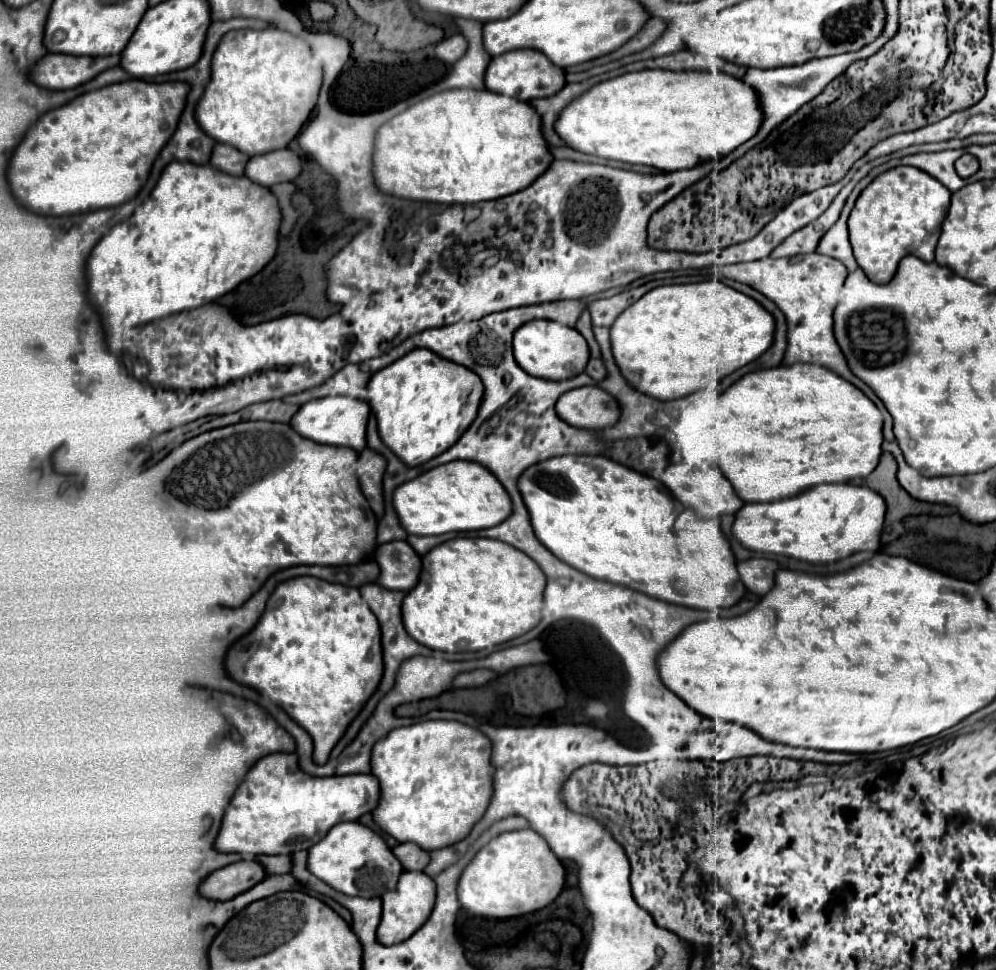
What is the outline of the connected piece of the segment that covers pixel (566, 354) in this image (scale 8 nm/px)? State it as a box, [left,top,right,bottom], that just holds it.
[514,319,588,379]

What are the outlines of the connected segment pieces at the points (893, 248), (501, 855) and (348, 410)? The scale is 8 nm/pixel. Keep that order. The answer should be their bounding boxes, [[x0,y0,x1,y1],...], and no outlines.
[[848,167,950,283],[456,829,564,917],[290,397,370,453]]

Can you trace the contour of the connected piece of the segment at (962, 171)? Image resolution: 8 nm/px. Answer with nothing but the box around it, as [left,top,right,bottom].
[956,153,978,177]

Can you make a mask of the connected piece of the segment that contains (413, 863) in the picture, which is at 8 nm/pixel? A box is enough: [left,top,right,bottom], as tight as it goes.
[392,843,428,871]

